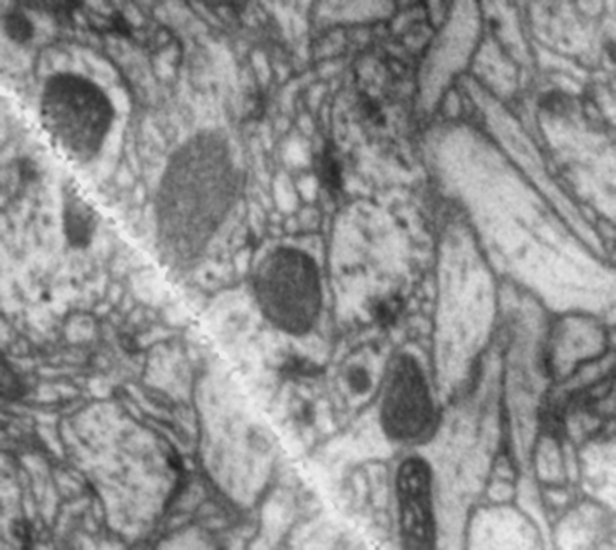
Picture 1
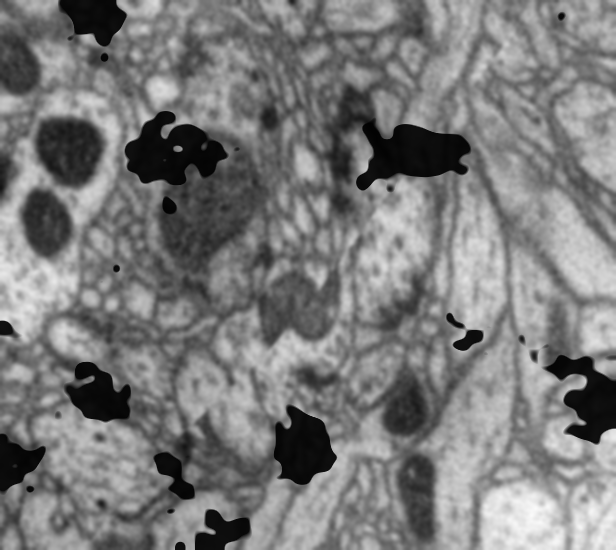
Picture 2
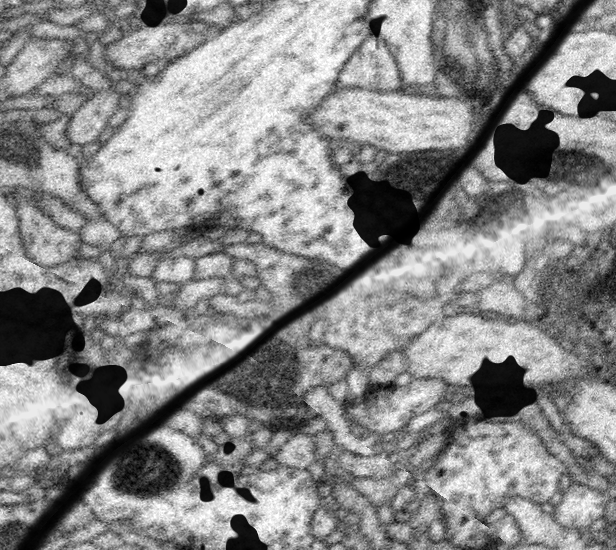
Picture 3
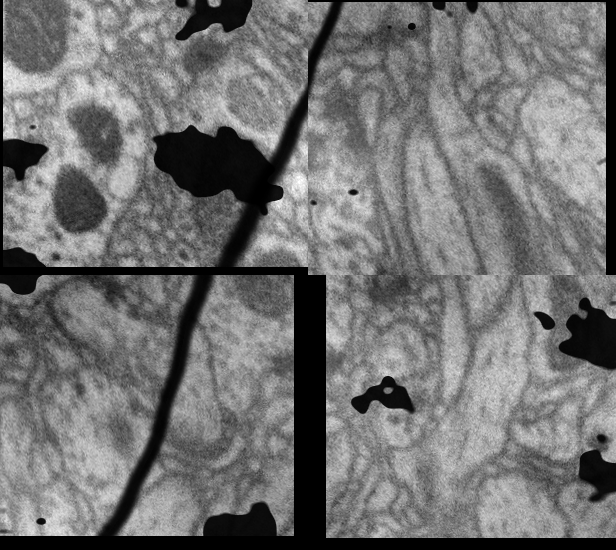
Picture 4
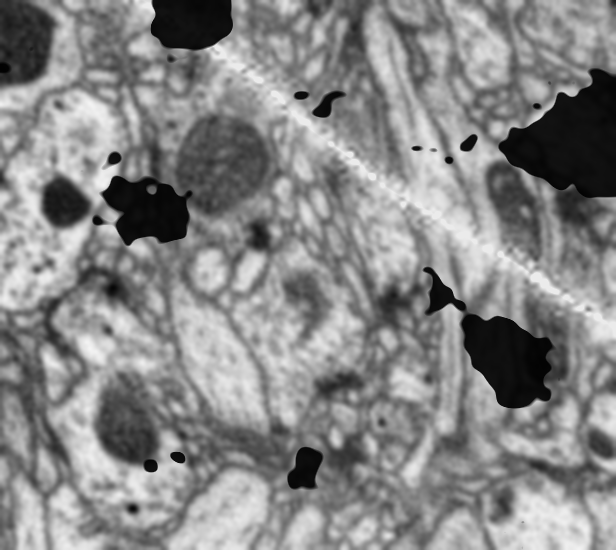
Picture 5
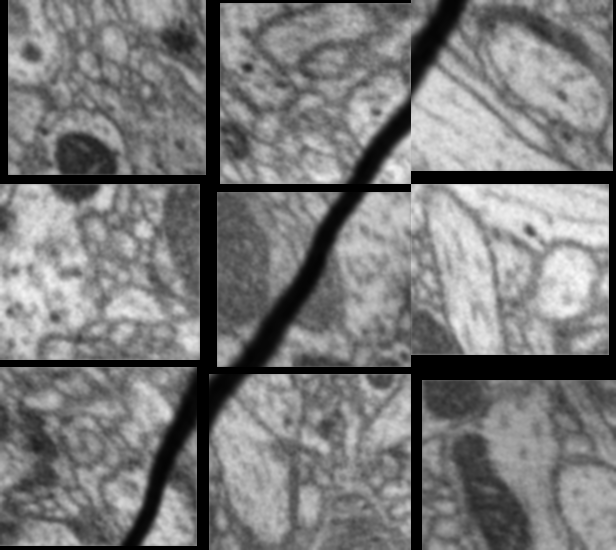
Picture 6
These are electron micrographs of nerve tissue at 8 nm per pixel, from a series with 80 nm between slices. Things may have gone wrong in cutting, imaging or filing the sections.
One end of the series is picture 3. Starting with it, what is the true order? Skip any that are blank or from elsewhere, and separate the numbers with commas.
3, 6, 1, 2, 4, 5

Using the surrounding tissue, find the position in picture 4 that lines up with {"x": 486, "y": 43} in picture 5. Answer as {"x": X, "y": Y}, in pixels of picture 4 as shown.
{"x": 480, "y": 30}

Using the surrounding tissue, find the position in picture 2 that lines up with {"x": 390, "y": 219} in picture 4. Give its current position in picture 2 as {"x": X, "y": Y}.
{"x": 436, "y": 215}

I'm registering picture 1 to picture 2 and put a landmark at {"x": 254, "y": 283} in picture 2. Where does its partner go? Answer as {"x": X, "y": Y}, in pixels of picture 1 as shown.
{"x": 241, "y": 262}

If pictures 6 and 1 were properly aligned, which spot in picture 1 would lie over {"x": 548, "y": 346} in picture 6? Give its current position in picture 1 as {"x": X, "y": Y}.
{"x": 526, "y": 408}

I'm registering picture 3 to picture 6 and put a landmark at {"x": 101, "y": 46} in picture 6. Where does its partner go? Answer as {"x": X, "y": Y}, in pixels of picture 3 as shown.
{"x": 66, "y": 455}

